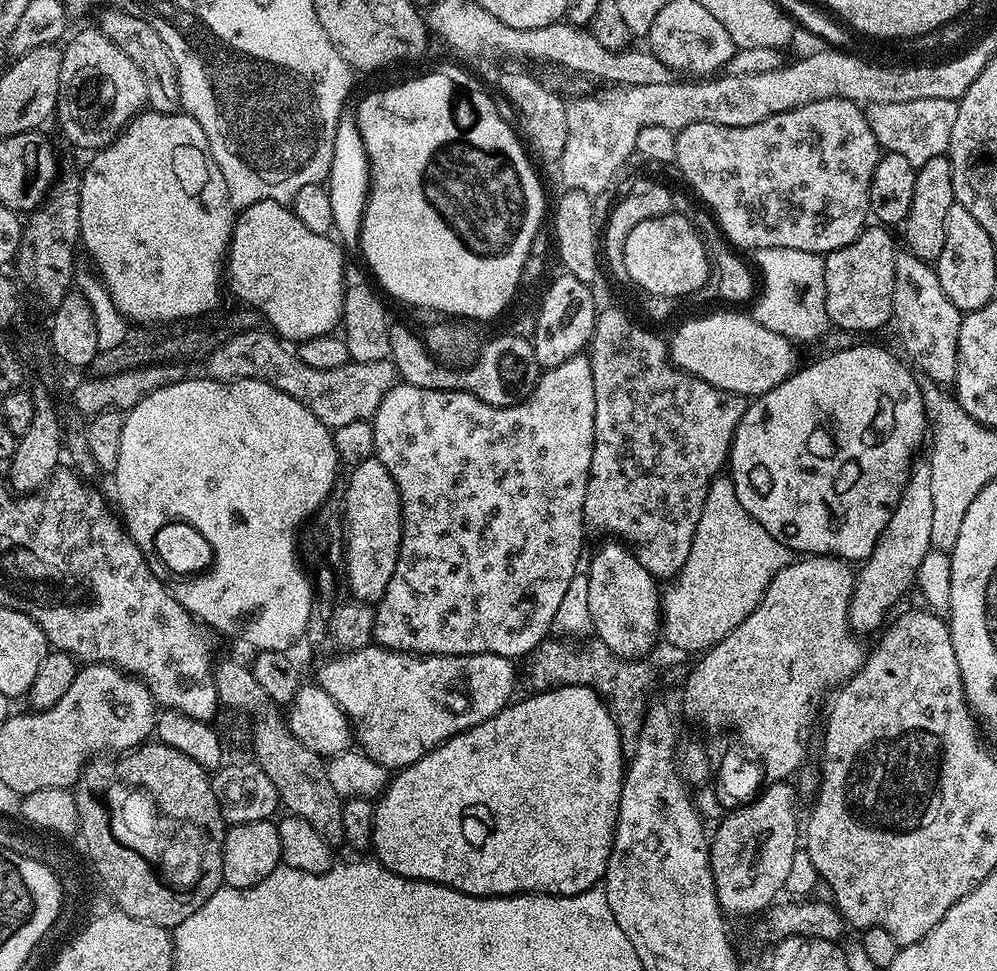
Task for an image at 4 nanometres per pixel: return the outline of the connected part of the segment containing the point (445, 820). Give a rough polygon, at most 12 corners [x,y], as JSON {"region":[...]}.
{"region":[[586,685],[397,771],[371,851],[471,896],[573,896],[626,757]]}

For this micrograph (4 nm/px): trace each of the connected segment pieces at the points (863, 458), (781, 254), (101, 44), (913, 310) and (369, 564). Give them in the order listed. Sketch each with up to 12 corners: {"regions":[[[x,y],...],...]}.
{"regions":[[[876,344],[745,407],[730,475],[794,554],[863,562],[926,423]],[[755,249],[751,316],[793,342],[830,328],[824,256]],[[92,28],[63,45],[54,116],[99,150],[145,111],[142,70]],[[894,258],[891,323],[903,355],[956,379],[962,314],[935,267]],[[375,458],[346,476],[342,572],[386,594],[402,542],[400,495]]]}

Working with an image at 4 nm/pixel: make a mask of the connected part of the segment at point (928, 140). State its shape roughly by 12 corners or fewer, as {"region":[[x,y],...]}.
{"region":[[957,101],[870,104],[884,152],[916,169],[947,153]]}

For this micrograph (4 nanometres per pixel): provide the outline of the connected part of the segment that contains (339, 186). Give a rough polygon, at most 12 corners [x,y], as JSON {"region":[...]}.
{"region":[[345,107],[326,187],[335,233],[357,251],[371,172],[356,111]]}

